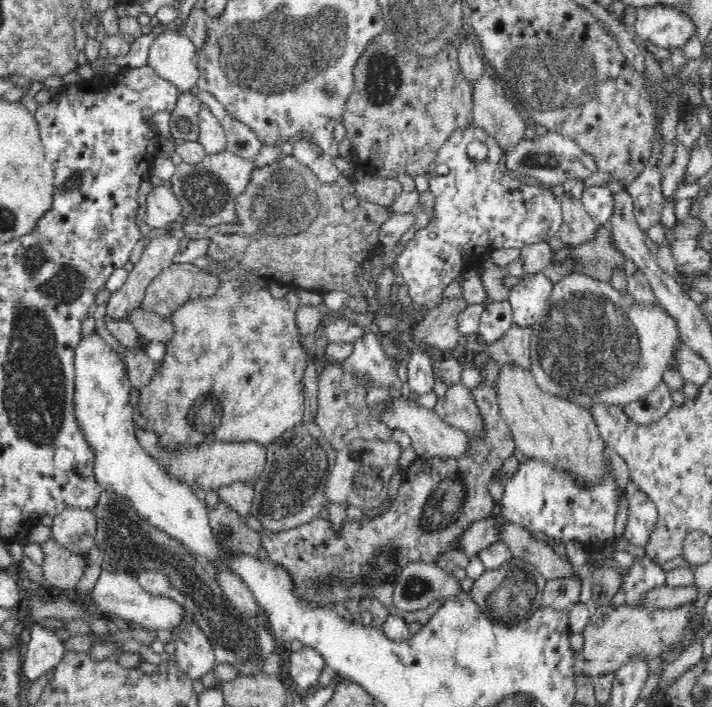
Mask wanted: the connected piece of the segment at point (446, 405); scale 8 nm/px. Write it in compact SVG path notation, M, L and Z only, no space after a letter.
M462 383L448 387L448 391L437 400L433 409L446 424L474 437L483 434L484 419L480 415L480 409L472 397L472 391Z

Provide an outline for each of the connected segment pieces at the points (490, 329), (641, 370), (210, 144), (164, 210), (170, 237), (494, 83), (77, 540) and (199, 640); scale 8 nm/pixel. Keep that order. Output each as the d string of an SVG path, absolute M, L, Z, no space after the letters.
M509 301L493 302L484 307L479 321L480 340L492 344L503 338L513 326L513 311Z
M574 272L554 284L550 301L534 322L533 330L531 372L540 390L587 408L600 403L624 407L655 390L673 359L676 342L681 340L676 321L659 303L652 307L638 304L628 292L619 293L612 285Z
M203 104L198 114L199 124L197 141L204 147L205 154L218 154L227 148L225 130L210 108Z
M158 185L148 193L143 209L145 222L150 228L162 228L181 219L181 206L177 196L169 187Z
M160 234L154 235L154 238L150 239L140 256L140 260L133 266L132 271L128 272L128 277L125 283L117 291L110 295L110 299L106 305L106 319L122 321L129 320L130 312L138 310L144 301L144 294L146 288L157 274L162 272L162 268L170 266L172 264L172 258L178 254L180 248L180 239L174 234Z
M487 69L476 82L472 82L473 124L483 128L504 150L512 150L524 137L526 123L523 113L516 107L515 101L511 99L504 86L497 78L494 78L490 69Z
M64 509L53 517L51 538L76 553L87 552L95 545L96 515L90 509Z
M182 620L173 633L175 661L191 679L200 679L216 666L215 652L204 631L192 620Z

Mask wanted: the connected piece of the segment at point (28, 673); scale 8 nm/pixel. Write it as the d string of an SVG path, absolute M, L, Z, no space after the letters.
M34 623L30 628L31 639L22 654L22 678L26 686L32 686L40 676L51 675L58 662L65 657L65 646L54 631Z

